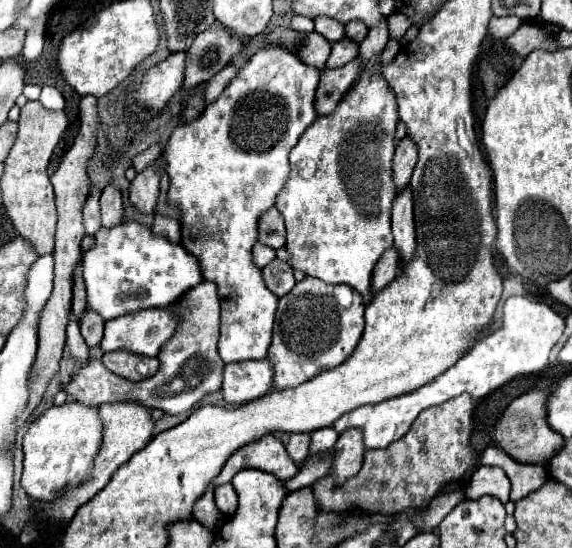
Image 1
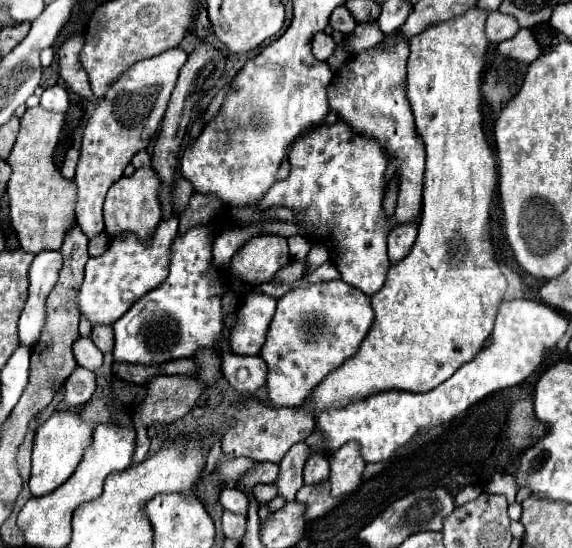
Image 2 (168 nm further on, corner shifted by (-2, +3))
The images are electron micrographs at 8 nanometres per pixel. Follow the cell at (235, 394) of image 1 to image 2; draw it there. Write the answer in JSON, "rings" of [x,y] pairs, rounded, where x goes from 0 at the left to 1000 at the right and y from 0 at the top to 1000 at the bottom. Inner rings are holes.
{"rings":[[[388,648],[388,681],[420,717],[444,717],[465,699],[469,673],[455,648]]]}

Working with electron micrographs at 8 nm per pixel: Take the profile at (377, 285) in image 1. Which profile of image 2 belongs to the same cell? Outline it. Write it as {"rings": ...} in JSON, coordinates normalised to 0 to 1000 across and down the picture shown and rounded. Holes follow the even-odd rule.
{"rings":[[[731,400],[713,407],[713,411],[710,407],[692,411],[682,422],[682,429],[678,429],[678,469],[685,480],[703,476],[717,462],[720,447],[727,440],[727,429],[731,429]]]}

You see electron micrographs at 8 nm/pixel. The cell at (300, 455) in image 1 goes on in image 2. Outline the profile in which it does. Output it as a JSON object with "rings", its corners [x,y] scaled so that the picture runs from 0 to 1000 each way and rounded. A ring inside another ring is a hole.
{"rings":[[[517,808],[490,841],[490,867],[479,885],[486,892],[486,903],[493,903],[500,914],[514,914],[521,892],[531,885],[528,856],[535,838],[538,838],[538,812]]]}

